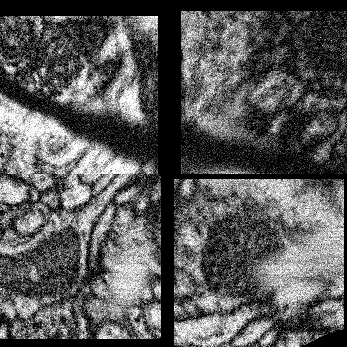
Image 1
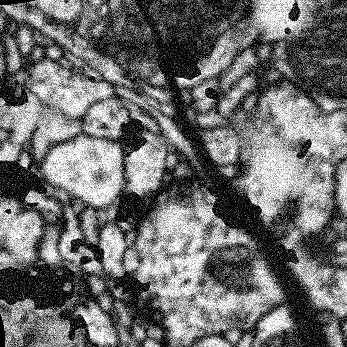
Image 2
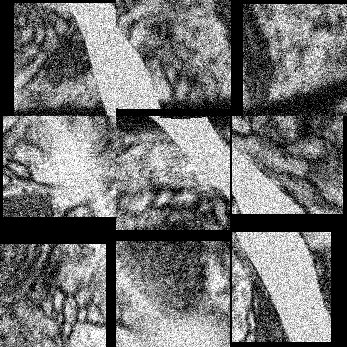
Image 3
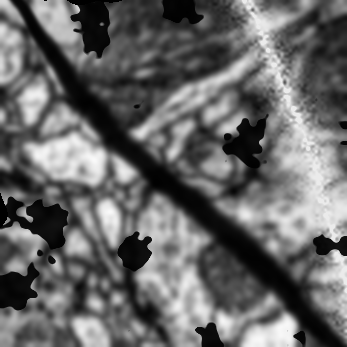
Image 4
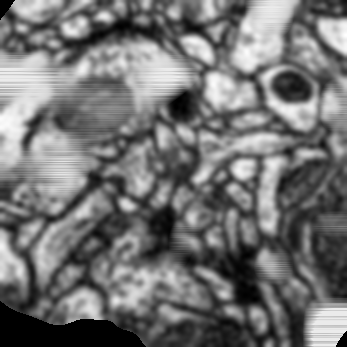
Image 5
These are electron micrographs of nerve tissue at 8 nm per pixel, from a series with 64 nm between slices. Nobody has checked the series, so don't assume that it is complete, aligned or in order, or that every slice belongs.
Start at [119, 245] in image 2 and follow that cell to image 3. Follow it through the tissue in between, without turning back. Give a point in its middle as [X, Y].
[38, 162]

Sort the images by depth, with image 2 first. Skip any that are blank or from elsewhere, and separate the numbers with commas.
2, 4, 5, 1, 3

